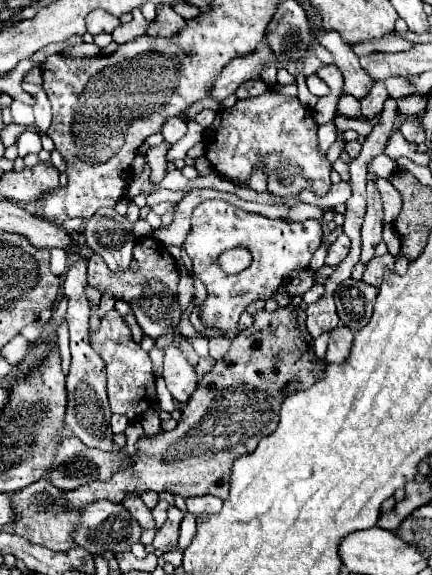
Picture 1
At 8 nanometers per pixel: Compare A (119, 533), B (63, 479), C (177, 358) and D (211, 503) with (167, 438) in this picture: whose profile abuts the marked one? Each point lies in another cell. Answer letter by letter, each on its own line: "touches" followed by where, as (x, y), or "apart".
A: touches (100, 500)
B: touches (111, 473)
C: touches (191, 393)
D: touches (205, 494)

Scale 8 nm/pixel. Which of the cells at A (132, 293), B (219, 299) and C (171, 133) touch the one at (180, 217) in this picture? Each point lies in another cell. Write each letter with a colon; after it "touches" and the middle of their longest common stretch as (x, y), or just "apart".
A: touches (159, 240)
B: touches (198, 204)
C: apart

